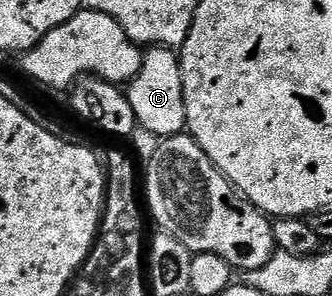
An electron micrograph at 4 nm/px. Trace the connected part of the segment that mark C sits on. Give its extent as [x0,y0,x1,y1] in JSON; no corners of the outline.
[127,49,187,139]

